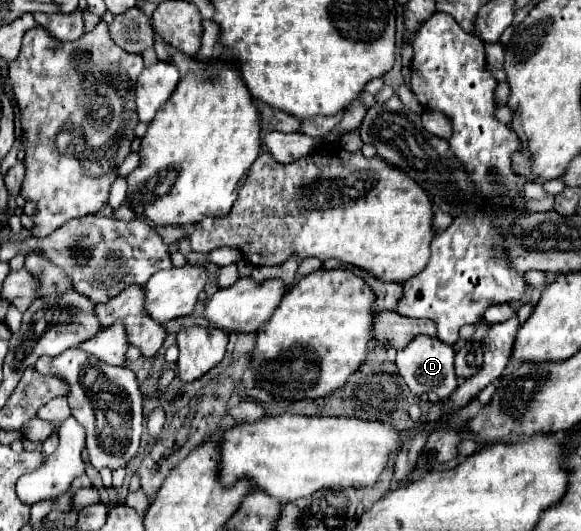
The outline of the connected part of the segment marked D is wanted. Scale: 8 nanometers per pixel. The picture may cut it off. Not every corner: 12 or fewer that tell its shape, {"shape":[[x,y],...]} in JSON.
{"shape":[[417,336],[397,352],[415,396],[445,400],[457,388],[455,350]]}

